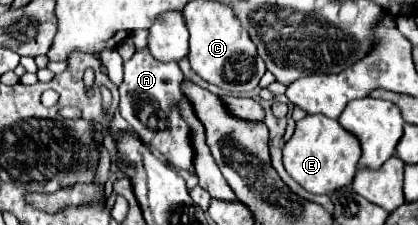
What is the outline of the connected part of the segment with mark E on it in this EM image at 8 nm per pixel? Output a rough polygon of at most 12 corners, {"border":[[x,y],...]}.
{"border":[[306,116],[284,146],[286,172],[312,194],[350,186],[358,138]]}

